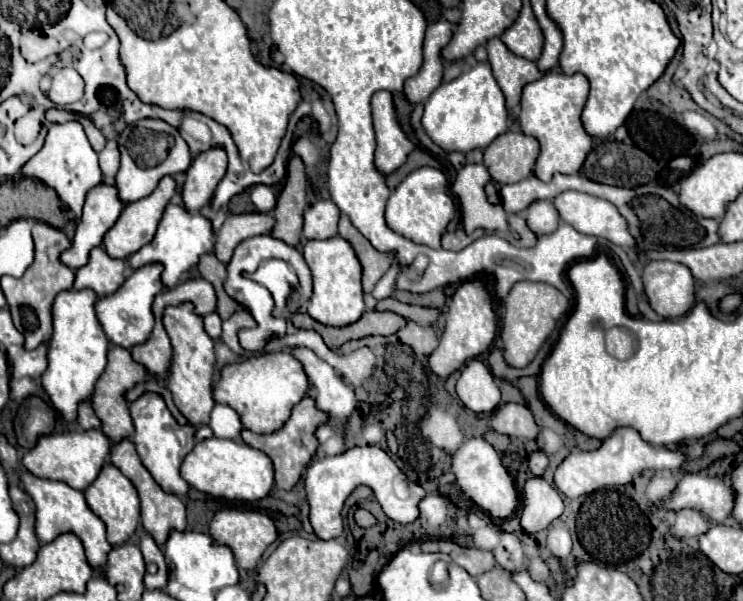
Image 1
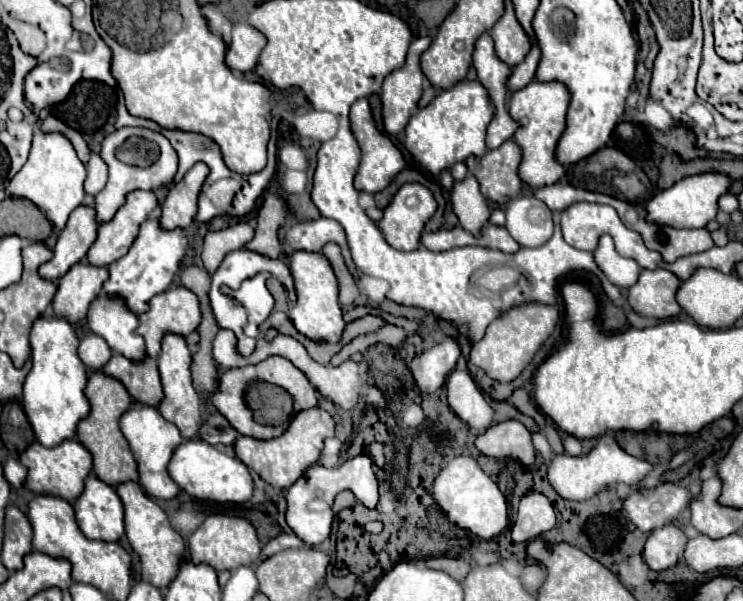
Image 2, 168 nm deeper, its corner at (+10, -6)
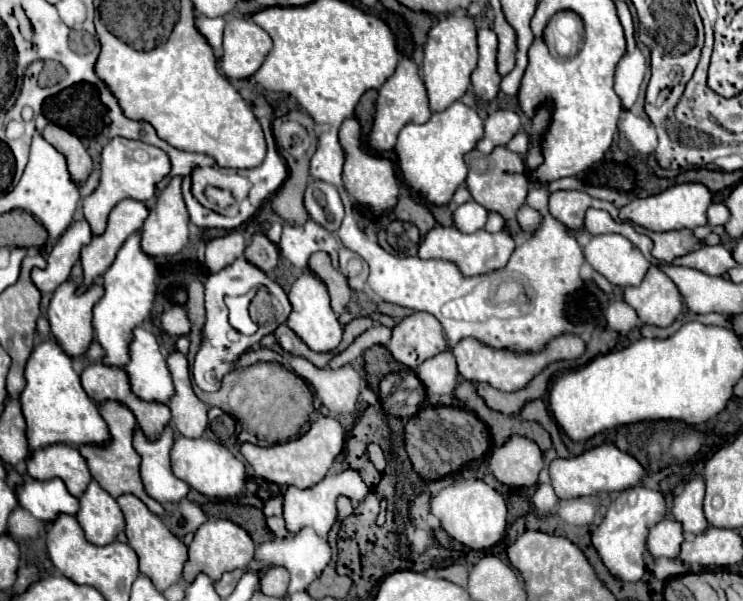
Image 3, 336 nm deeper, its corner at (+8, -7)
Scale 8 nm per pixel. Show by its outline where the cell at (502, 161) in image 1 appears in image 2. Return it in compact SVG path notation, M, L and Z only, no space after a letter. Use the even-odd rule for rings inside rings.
M506 140L500 148L488 150L480 162L468 158L468 170L478 178L480 190L488 202L504 204L512 196L522 192L522 180L518 178L518 166L522 160L522 150L514 140Z

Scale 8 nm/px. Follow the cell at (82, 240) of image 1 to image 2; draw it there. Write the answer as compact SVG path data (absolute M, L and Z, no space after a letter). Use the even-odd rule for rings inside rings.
M78 206L70 214L66 228L58 236L58 242L54 246L54 258L38 268L40 276L46 280L52 280L52 282L58 280L60 276L64 276L76 262L80 262L86 256L88 248L96 240L98 226L100 224L96 220L94 208Z

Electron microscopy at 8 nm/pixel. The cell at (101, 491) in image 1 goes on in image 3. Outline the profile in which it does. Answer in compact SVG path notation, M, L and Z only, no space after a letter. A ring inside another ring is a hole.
M96 481L88 485L80 497L80 511L76 513L86 539L94 545L108 545L124 529L124 515L116 499L106 493Z

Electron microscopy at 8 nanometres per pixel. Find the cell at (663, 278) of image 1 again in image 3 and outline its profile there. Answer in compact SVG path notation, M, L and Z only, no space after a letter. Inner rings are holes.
M654 265L638 287L624 287L624 301L636 309L644 325L668 327L682 313L680 291L674 281Z

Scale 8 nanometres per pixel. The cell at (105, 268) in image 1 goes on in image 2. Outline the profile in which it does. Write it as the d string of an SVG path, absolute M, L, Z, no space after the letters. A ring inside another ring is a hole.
M86 262L74 264L74 268L58 280L58 292L52 302L54 314L70 320L72 324L84 322L90 302L102 292L102 284L108 276L108 268Z

